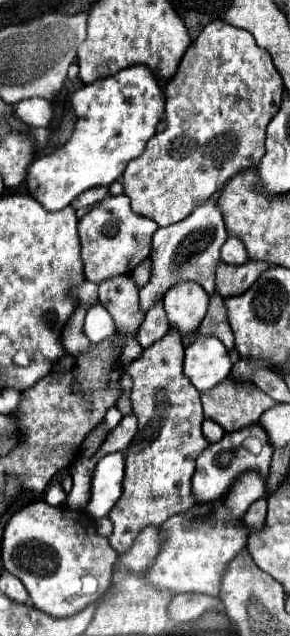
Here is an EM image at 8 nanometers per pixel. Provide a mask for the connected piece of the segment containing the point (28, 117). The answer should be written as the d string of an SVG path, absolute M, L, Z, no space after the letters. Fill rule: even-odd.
M28 98L16 104L16 116L26 126L48 126L52 118L52 104L44 98Z

